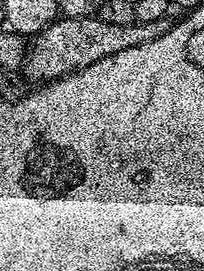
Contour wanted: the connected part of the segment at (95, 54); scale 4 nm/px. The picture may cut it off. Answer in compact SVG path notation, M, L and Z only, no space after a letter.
M63 16L32 39L28 47L28 57L23 67L23 74L26 74L31 80L30 83L33 84L59 80L85 66L93 66L93 62L101 62L101 58L109 58L109 54L117 54L120 50L129 50L145 42L153 42L153 38L165 34L168 27L166 19L148 24L138 22L122 24L121 22L105 22L99 16L75 19Z

